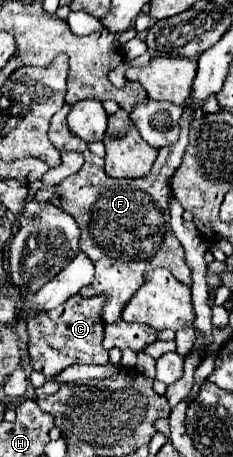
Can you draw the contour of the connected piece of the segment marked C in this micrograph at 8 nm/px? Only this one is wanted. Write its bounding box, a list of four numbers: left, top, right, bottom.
[20,296,108,380]

